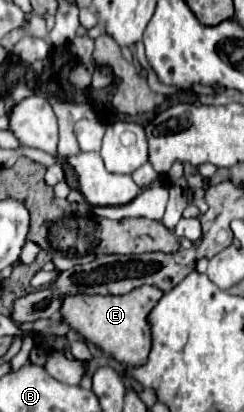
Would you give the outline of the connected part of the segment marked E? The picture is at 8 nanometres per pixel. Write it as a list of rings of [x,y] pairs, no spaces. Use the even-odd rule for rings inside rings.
[[[141,285],[125,295],[67,295],[61,301],[61,319],[87,341],[97,345],[101,351],[113,355],[123,365],[141,365],[151,349],[149,323],[145,317],[149,309],[161,299],[161,291],[151,285]]]

